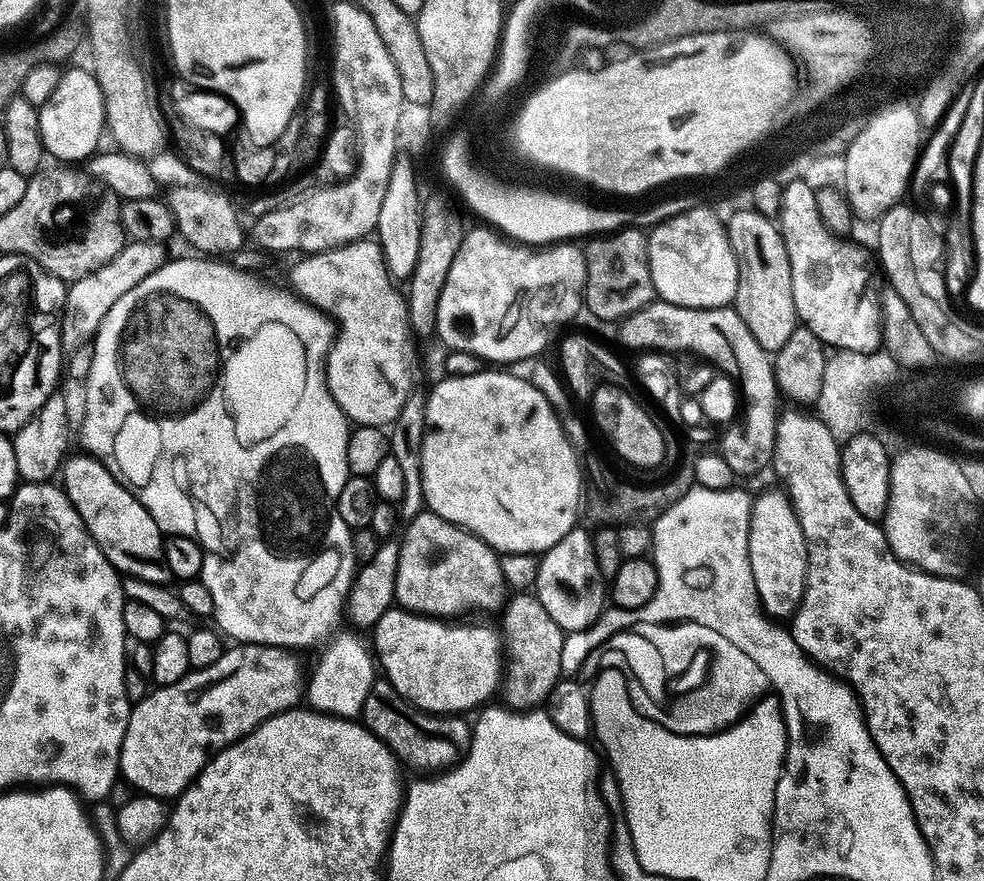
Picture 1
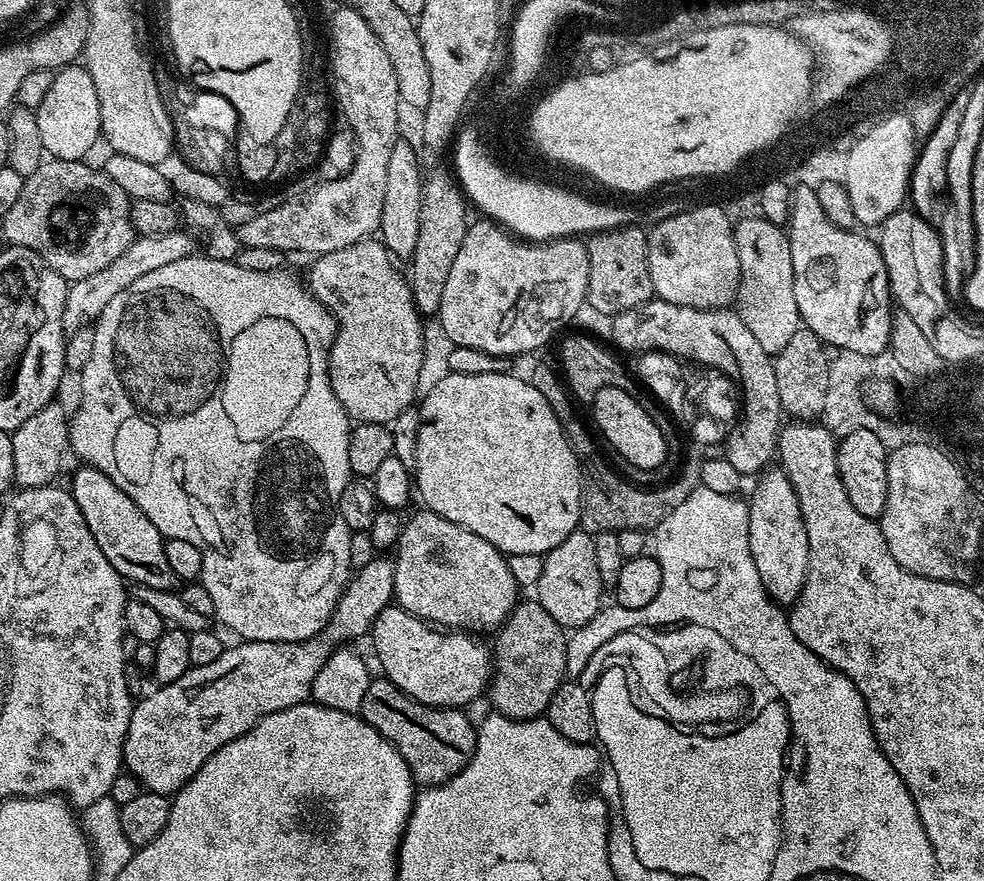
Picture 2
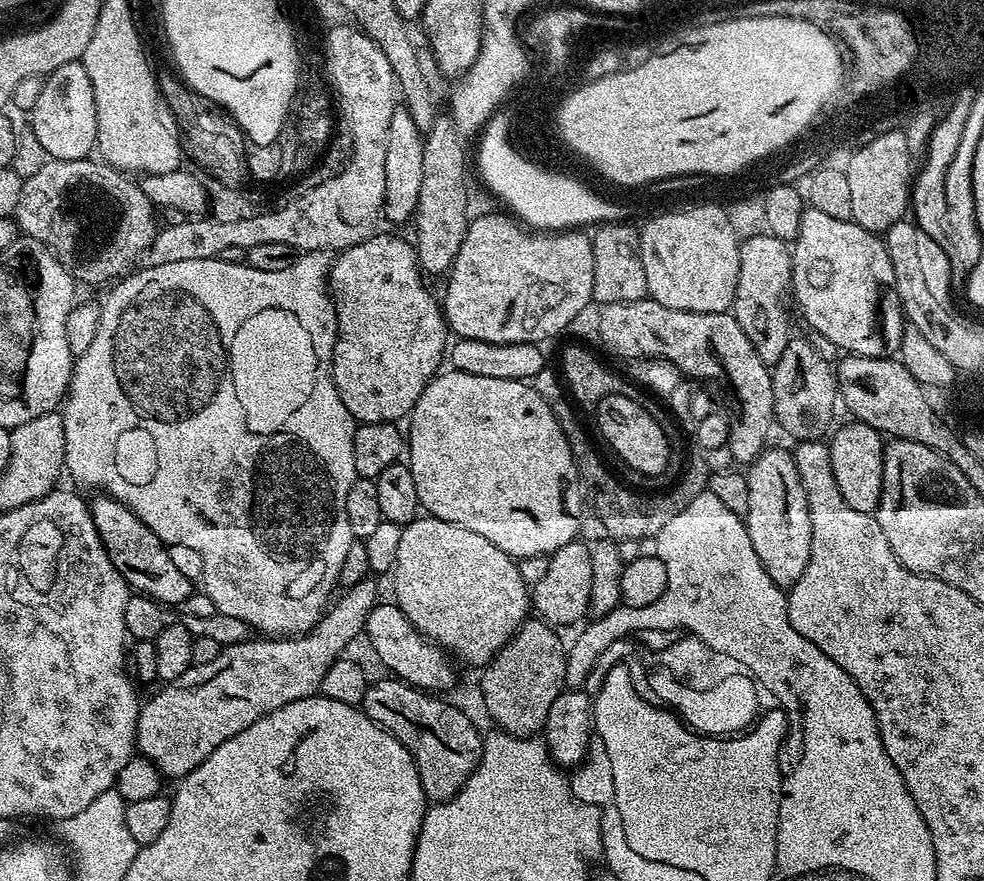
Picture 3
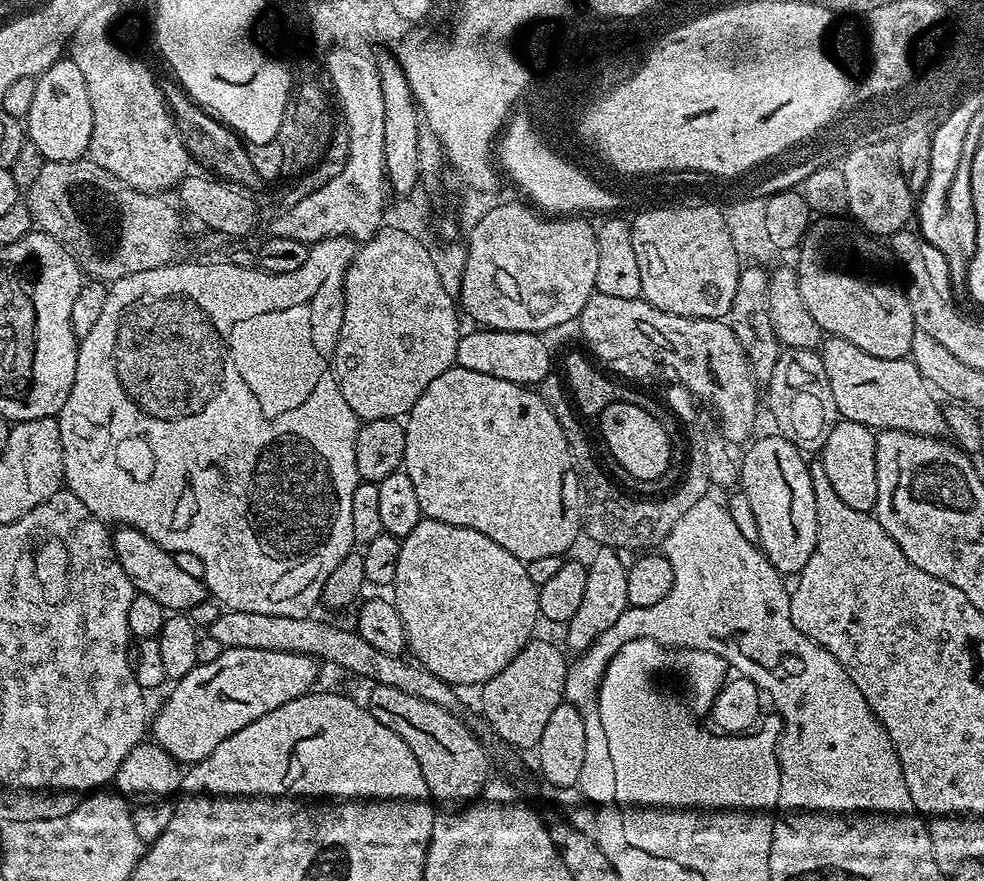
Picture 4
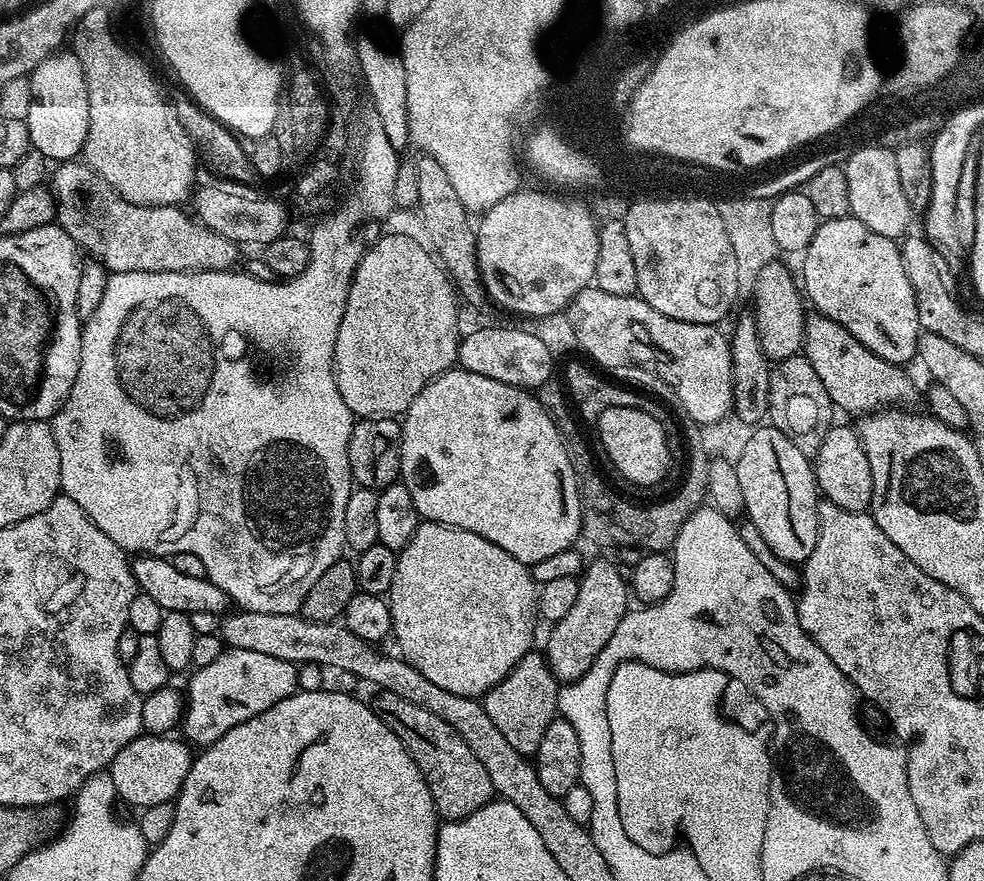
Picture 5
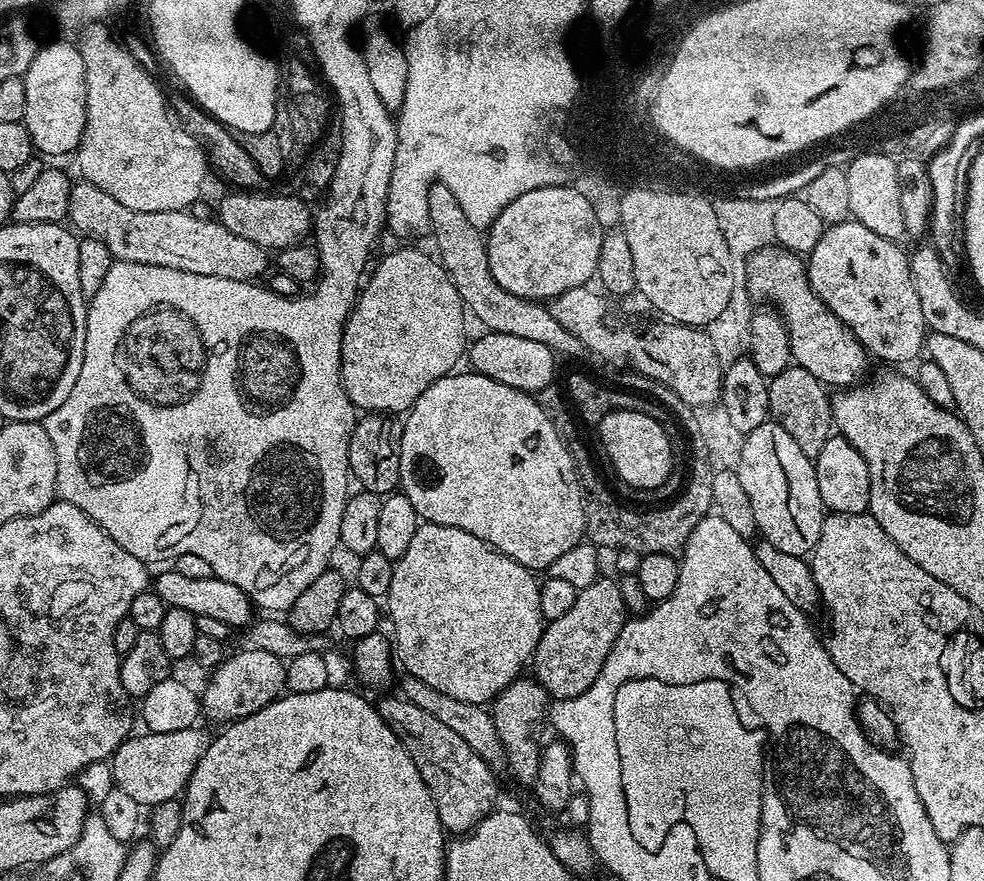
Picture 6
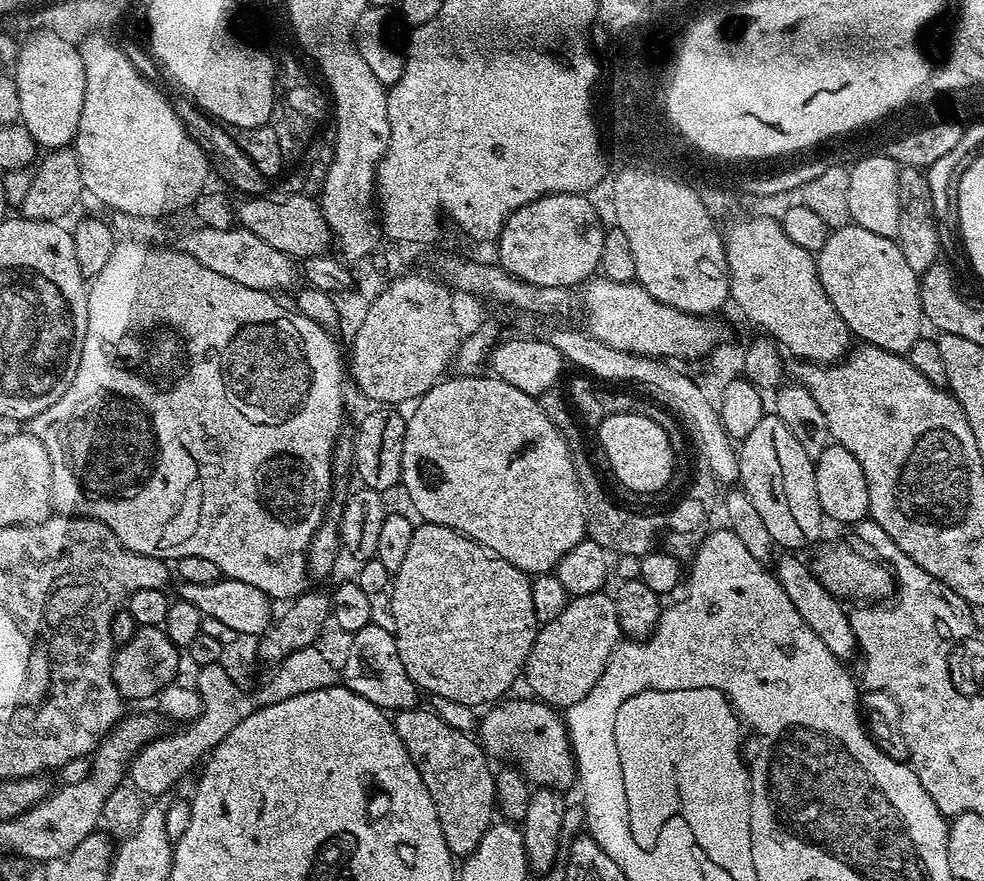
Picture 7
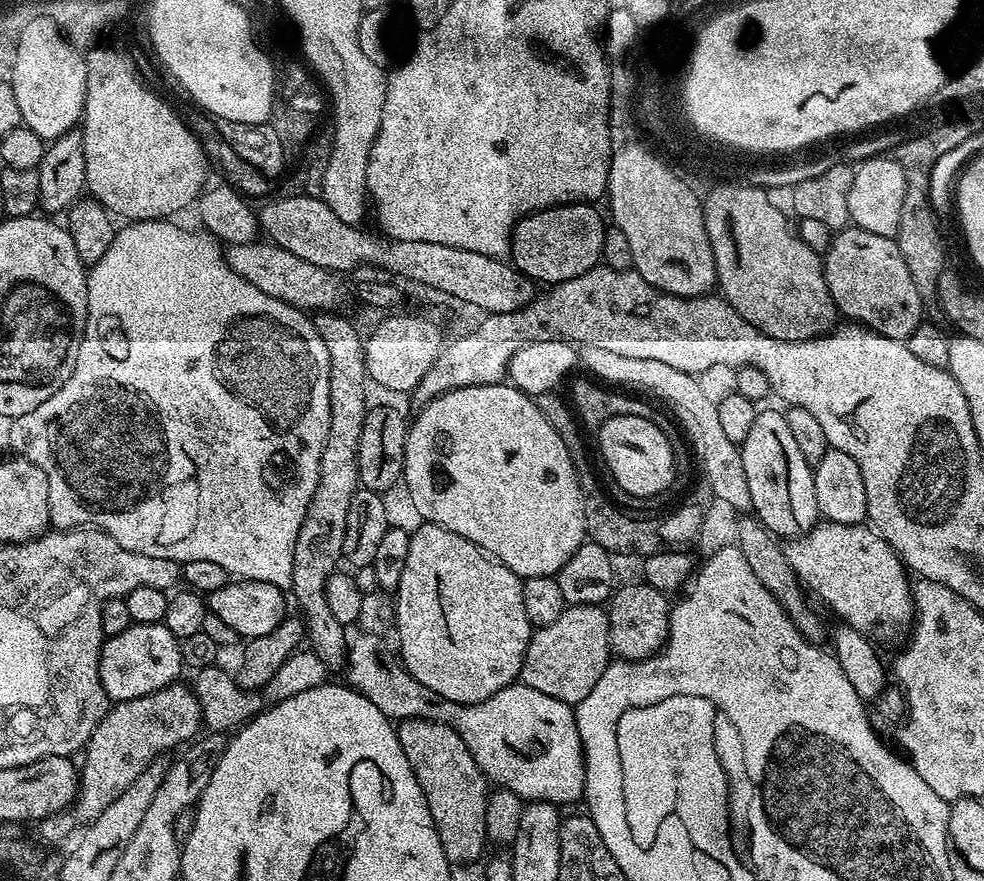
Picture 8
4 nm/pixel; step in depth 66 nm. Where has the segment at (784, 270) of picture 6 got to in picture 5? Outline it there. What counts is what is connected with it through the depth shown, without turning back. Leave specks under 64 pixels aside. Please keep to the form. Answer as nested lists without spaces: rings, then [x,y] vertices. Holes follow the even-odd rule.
[[[812,314],[807,317],[802,355],[814,366],[818,378],[822,378],[822,386],[826,386],[839,411],[841,408],[855,414],[878,412],[882,408],[911,405],[908,403],[916,396],[916,384],[901,365],[878,358],[878,354],[866,350],[850,330],[825,316]]]

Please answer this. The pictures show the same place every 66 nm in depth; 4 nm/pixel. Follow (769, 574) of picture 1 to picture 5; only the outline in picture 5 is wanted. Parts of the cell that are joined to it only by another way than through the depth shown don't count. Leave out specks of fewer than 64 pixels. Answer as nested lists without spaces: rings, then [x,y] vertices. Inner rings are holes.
[[[760,426],[746,442],[742,456],[735,463],[745,498],[747,523],[758,526],[766,546],[787,564],[803,565],[818,542],[818,489],[813,461],[786,434],[771,426]]]

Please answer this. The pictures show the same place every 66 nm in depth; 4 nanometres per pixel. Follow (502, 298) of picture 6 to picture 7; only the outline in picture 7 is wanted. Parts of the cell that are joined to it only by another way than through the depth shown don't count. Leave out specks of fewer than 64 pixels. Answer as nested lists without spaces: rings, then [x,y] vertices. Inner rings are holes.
[[[554,328],[549,333],[547,332],[546,338],[564,356],[569,365],[574,364],[578,367],[576,369],[597,381],[608,384],[619,384],[618,382],[644,384],[650,388],[656,388],[660,393],[674,399],[675,407],[673,406],[673,409],[686,425],[691,443],[694,445],[695,451],[696,448],[700,451],[700,456],[704,459],[701,460],[703,467],[710,470],[713,481],[719,482],[721,480],[722,483],[728,484],[726,486],[735,485],[739,481],[740,457],[737,449],[720,422],[720,413],[715,403],[710,402],[709,393],[702,386],[701,389],[688,375],[672,368],[668,365],[671,363],[659,357],[615,350],[614,347],[598,342],[597,339],[581,329],[578,330]]]

